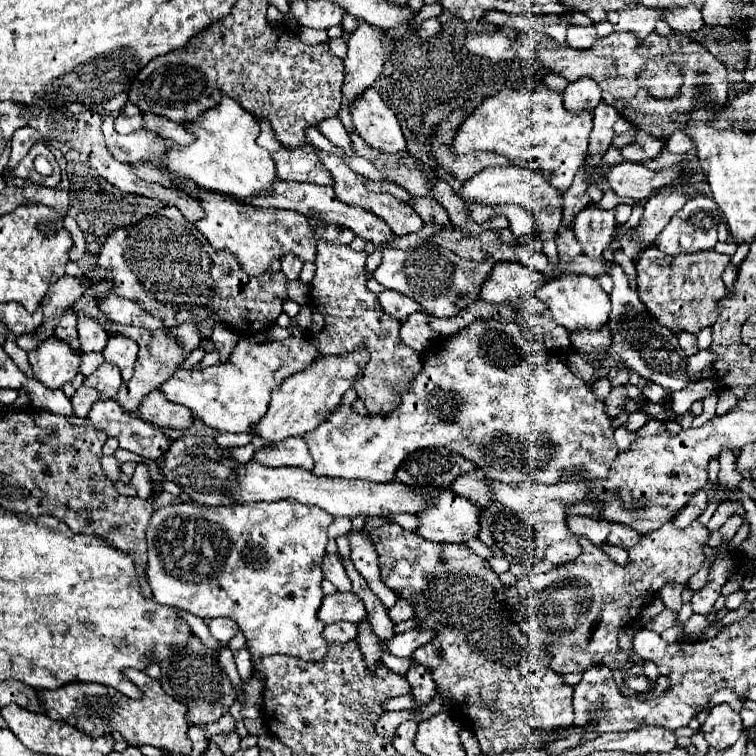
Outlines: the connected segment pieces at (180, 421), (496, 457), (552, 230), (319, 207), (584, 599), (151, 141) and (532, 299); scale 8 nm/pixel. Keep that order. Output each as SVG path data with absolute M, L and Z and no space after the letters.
M159 389L149 393L149 397L145 397L145 401L141 403L139 415L147 423L153 423L153 425L165 427L165 429L187 429L195 421L191 409L165 401L165 397L161 397Z
M475 321L475 323L467 325L465 329L461 329L459 333L437 341L435 347L423 355L423 371L417 375L417 381L411 383L411 389L413 391L401 395L401 405L391 415L379 415L379 419L369 419L369 415L361 417L361 415L353 413L351 407L339 405L315 431L309 431L305 435L305 441L309 445L309 451L315 461L313 475L317 475L317 477L343 477L343 479L369 479L369 481L387 483L387 481L395 479L395 471L397 471L399 463L409 453L423 449L423 447L445 447L453 453L463 453L465 457L475 461L477 467L487 477L497 477L497 481L521 481L521 477L525 477L525 473L533 473L533 477L541 477L541 481L557 481L557 477L561 477L561 473L565 473L565 469L581 469L581 473L585 473L585 477L605 477L605 473L609 473L609 465L615 461L615 457L619 453L619 449L613 441L611 419L605 415L603 401L599 401L593 395L593 391L569 371L569 367L559 359L557 353L541 349L541 345L537 345L537 341L525 339L521 333L521 327L517 323Z
M519 165L491 167L491 169L485 169L485 171L477 173L469 181L465 181L463 187L461 187L461 197L465 201L469 199L469 201L477 201L481 205L515 204L524 209L527 207L529 213L533 215L533 221L541 223L541 227L537 226L530 232L530 235L535 237L543 229L541 235L539 235L539 239L543 241L543 253L551 261L559 261L555 235L557 235L557 229L561 227L561 219L563 219L563 197L547 179L543 179L541 173L533 173L531 169L519 167Z
M277 181L273 183L273 189L269 193L259 193L257 197L247 197L241 203L253 205L253 207L271 207L271 209L291 209L291 211L299 211L303 215L315 215L321 221L327 223L335 223L341 227L351 229L357 237L365 239L367 243L373 243L375 247L385 245L387 241L391 241L395 235L389 229L389 225L385 225L385 221L381 221L377 215L373 215L367 209L361 207L351 207L341 203L335 197L333 187L319 187L319 185L309 185L309 183L295 183L295 181Z
M694 521L687 529L675 529L673 523L665 523L661 529L653 531L651 535L641 537L639 545L629 549L629 563L617 565L611 561L601 547L593 545L589 539L581 539L583 553L577 557L577 561L571 561L569 565L559 565L555 571L543 573L543 575L531 575L525 579L519 579L515 587L507 587L507 605L513 613L513 621L527 633L531 641L545 643L553 651L551 667L557 673L577 673L585 671L589 665L605 663L611 659L621 659L619 649L619 633L625 629L627 623L635 623L635 619L627 619L639 615L639 609L643 609L651 597L665 585L665 583L687 583L703 565L705 554L703 547L709 539L709 531L706 526Z
M105 115L101 127L103 127L103 135L105 135L107 149L111 151L111 155L113 155L117 161L121 161L121 163L153 161L153 163L159 165L159 169L161 169L163 173L169 173L169 171L163 167L163 163L161 163L163 151L165 151L165 147L169 147L169 145L157 141L157 137L153 137L153 133L149 133L149 131L145 131L145 129L137 129L137 131L133 131L133 133L129 133L129 135L121 135L121 133L117 133L117 131L113 129L113 123L115 123L115 117L113 117L113 115Z
M501 261L495 263L493 273L483 283L481 299L491 305L507 305L511 309L527 309L535 313L535 309L545 309L541 301L537 301L537 289L545 283L545 275L529 269L521 263L513 261Z

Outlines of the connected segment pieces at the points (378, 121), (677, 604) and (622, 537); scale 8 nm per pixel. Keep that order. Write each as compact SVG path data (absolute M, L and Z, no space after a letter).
M369 87L351 103L351 119L357 133L373 147L385 153L407 149L401 123L395 113L383 103L379 93Z
M665 585L659 593L661 593L661 599L663 599L663 603L669 607L669 609L673 609L675 613L679 613L679 609L681 609L681 605L683 605L683 601L681 601L681 593L685 591L685 585Z
M611 523L611 533L609 533L609 545L615 545L615 547L633 547L635 543L639 541L639 535L637 531L633 529L627 529L625 525L619 525L619 523Z

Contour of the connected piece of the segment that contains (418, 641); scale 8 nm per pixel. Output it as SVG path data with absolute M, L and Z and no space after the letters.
M421 629L403 631L399 635L393 635L393 639L385 641L385 649L389 653L393 653L395 657L411 657L413 649L429 643L431 633L433 633L431 629L427 629L427 631L421 631Z

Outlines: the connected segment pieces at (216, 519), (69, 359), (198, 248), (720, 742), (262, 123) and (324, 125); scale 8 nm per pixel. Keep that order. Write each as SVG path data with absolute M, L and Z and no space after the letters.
M187 501L187 503L177 503L177 505L167 505L161 507L153 513L151 523L147 527L147 547L149 547L149 561L147 561L147 581L153 589L153 599L161 605L169 605L169 607L177 607L177 609L185 609L197 617L229 617L233 621L237 621L239 629L247 635L247 643L251 647L251 657L259 657L259 655L275 655L275 653L283 653L283 655L291 655L291 657L299 657L299 659L309 659L309 661L321 661L327 653L329 653L329 643L321 637L321 629L325 625L321 625L321 621L317 621L317 609L321 607L321 599L323 599L323 591L321 591L321 581L323 581L323 573L321 573L321 563L325 557L325 545L327 545L327 527L331 525L333 515L325 513L321 507L317 505L303 505L297 501L277 501L277 503L245 503L245 505L229 505L229 507L207 507L207 505L199 505L195 501Z
M57 337L45 339L39 347L29 351L29 363L37 379L49 389L61 389L79 373L79 353Z
M163 207L135 225L115 229L107 237L95 269L105 269L101 281L109 281L119 297L127 297L139 303L143 309L149 309L153 317L165 321L165 325L177 327L181 323L197 323L197 331L201 331L201 337L205 339L209 339L215 323L223 323L233 333L241 333L241 337L251 337L269 329L275 317L281 315L281 303L287 299L289 283L283 273L245 277L237 265L237 259L229 251L213 249L209 241L195 229L195 225L185 221L181 211L175 207Z
M727 703L715 705L705 723L701 725L701 733L705 737L705 741L709 743L709 747L717 749L717 751L725 751L729 747L735 745L735 741L739 739L743 731L743 723L737 711L733 711Z
M257 119L259 127L261 127L261 135L259 135L259 145L265 147L267 151L275 151L275 135L271 131L271 125L265 119Z
M329 117L329 119L321 121L317 127L319 127L319 131L321 131L333 145L339 145L347 155L355 155L353 149L349 149L347 129L343 127L343 123L341 123L337 117Z

